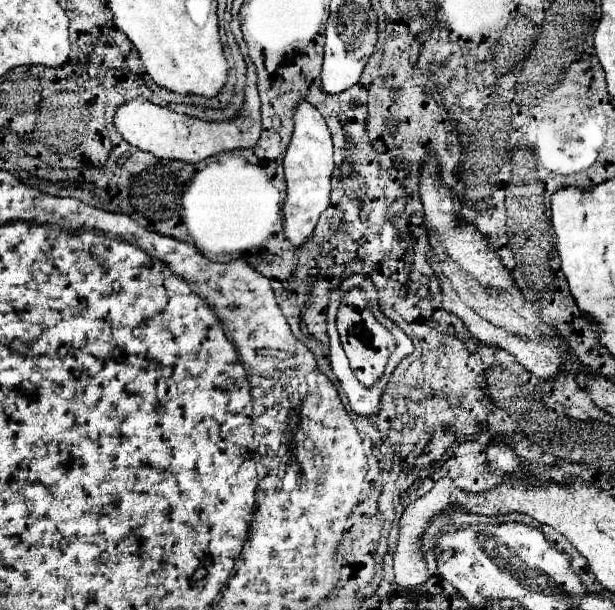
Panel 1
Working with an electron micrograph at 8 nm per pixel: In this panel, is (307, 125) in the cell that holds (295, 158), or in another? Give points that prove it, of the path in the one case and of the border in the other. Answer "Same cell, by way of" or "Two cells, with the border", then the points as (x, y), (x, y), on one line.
Same cell, by way of (304, 142)

